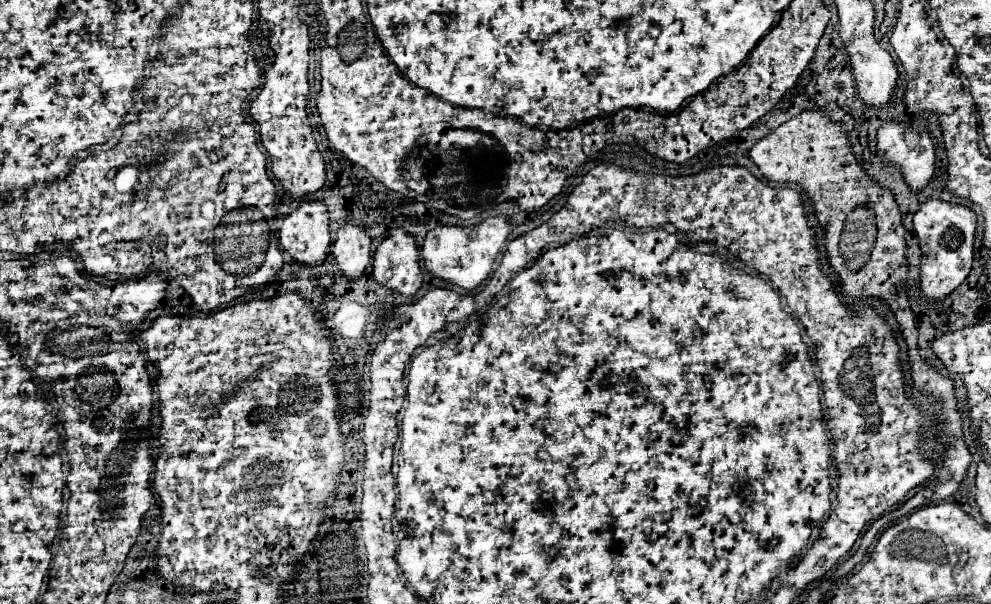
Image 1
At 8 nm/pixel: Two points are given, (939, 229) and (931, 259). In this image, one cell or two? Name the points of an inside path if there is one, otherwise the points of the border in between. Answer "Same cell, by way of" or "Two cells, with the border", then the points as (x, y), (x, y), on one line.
Same cell, by way of (932, 244)

